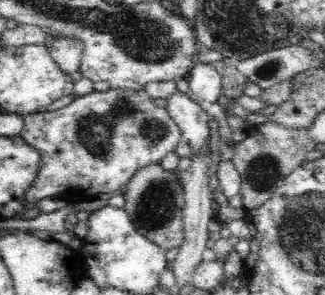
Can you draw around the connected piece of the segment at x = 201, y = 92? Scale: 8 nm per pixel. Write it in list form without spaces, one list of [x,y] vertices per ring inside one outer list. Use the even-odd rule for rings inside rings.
[[[197,62],[193,64],[193,69],[186,76],[190,90],[194,94],[195,101],[207,101],[216,103],[223,95],[223,86],[220,73],[212,64]]]

